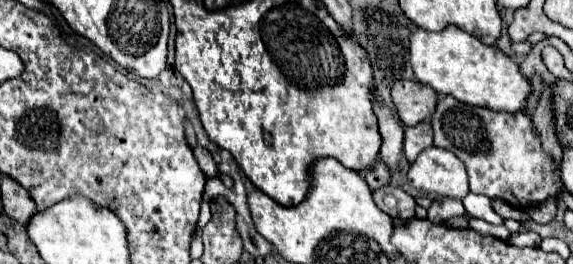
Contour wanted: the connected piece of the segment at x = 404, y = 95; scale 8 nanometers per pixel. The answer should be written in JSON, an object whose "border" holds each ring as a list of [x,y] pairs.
{"border":[[[399,80],[391,88],[391,98],[405,126],[415,126],[435,112],[437,92],[417,80]]]}

